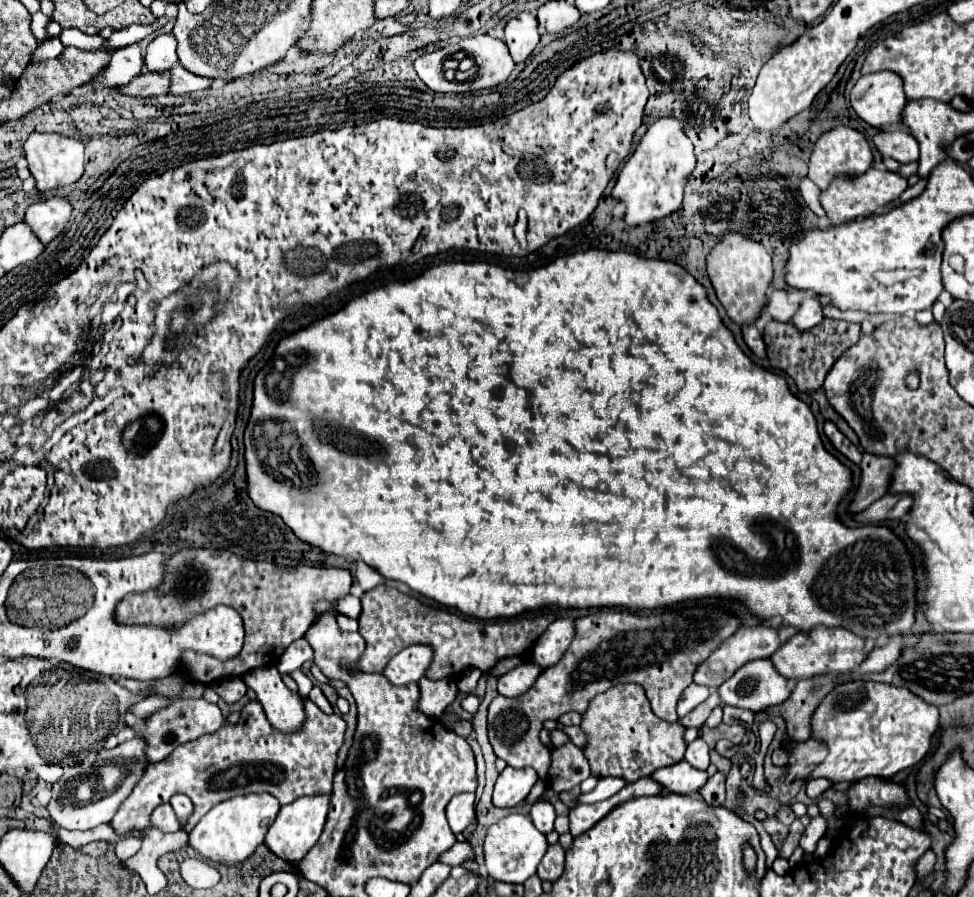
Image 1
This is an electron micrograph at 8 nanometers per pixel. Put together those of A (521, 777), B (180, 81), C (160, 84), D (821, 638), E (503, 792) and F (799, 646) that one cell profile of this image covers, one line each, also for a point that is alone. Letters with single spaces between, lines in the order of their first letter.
A E
B
C
D F

